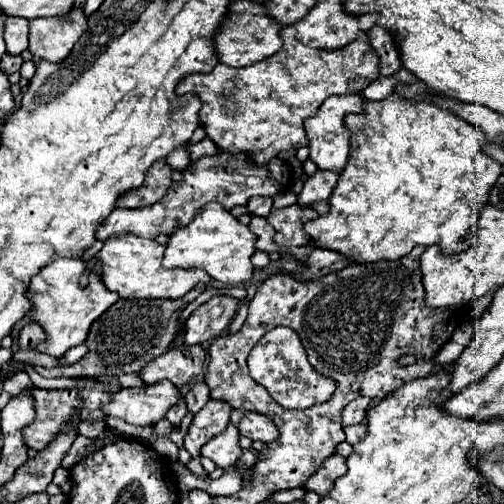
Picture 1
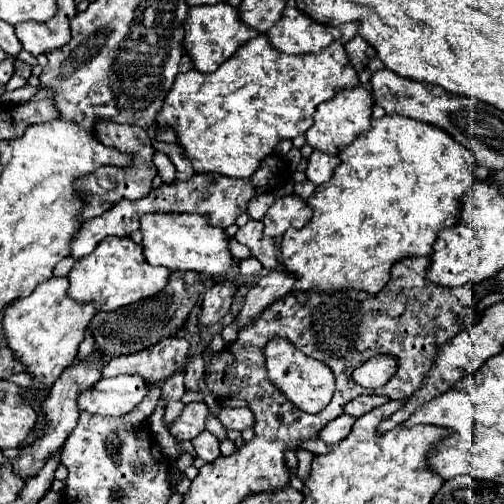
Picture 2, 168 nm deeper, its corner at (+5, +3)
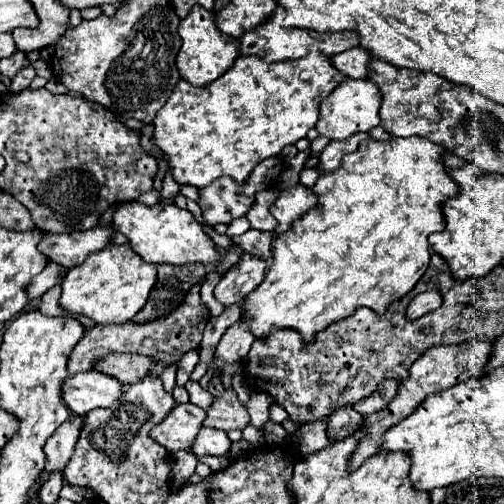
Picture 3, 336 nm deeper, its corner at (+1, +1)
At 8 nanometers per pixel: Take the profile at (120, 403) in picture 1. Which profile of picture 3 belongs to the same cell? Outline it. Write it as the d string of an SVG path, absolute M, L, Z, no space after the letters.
M97 371L71 375L61 385L61 399L71 413L85 415L97 407L111 407L121 397L121 383Z

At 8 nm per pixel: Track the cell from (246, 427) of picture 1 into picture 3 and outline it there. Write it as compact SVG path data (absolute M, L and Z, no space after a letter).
M237 364L224 367L221 379L225 393L221 397L215 397L213 403L207 407L207 417L203 421L203 427L231 431L231 429L245 429L249 425L249 413L237 399L237 393L232 388L232 378L238 369Z

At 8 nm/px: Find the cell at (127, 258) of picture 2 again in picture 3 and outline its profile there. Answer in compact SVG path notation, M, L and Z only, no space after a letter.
M107 245L105 249L91 253L81 265L73 267L67 271L63 283L61 283L61 297L59 297L59 307L63 307L65 311L73 313L73 315L83 315L93 319L97 325L105 325L105 323L125 323L129 319L133 319L145 305L147 295L151 291L151 287L155 285L157 279L157 267L149 265L147 261L141 261L141 257L137 253L131 251L129 245Z

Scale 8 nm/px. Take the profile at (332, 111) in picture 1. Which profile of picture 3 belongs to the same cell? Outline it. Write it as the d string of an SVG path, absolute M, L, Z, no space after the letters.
M343 79L341 85L325 97L319 105L319 121L315 129L319 135L327 135L329 139L347 139L359 132L368 132L379 125L379 107L381 107L381 93L371 79Z

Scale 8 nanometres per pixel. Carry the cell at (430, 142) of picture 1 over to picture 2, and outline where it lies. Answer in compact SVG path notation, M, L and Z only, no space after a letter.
M399 115L371 119L371 129L357 135L353 143L339 151L339 155L341 165L333 179L319 185L307 199L313 209L311 221L299 231L287 231L281 241L281 261L285 269L299 279L291 291L299 303L305 301L309 289L321 293L341 289L361 289L369 291L369 295L379 293L389 281L393 263L407 255L431 255L439 231L461 221L461 199L475 185L475 161L467 147L431 123L403 119Z

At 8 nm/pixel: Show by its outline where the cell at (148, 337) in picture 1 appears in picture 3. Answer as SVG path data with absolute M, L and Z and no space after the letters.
M157 265L157 283L133 321L145 323L169 315L183 303L187 291L201 281L205 273L205 265L185 265L185 269L177 269L177 265Z

